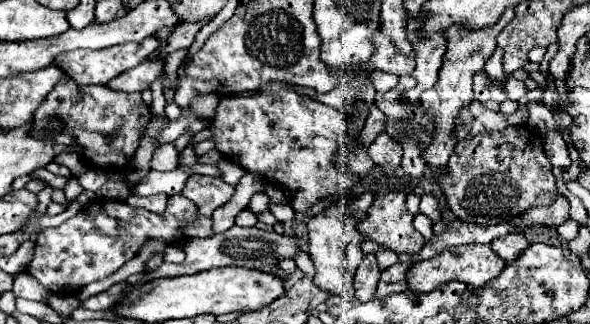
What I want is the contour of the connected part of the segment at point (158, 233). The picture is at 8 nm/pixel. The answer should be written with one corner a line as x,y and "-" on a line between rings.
182,194
168,198
164,214
130,208
118,200
94,200
58,228
46,228
38,234
34,258
26,266
26,272
52,294
76,294
86,284
116,272
124,262
134,258
148,240
164,240
168,244
184,242
184,228
194,222
196,204

